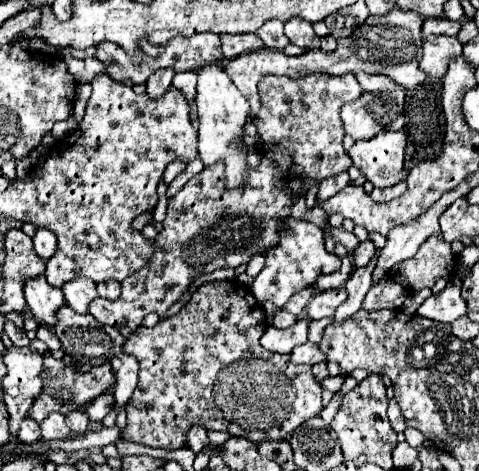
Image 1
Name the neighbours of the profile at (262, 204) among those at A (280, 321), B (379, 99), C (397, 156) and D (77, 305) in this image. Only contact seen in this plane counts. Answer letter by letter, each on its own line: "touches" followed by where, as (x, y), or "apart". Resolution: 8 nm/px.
A: apart
B: touches (341, 108)
C: touches (349, 157)
D: touches (91, 303)

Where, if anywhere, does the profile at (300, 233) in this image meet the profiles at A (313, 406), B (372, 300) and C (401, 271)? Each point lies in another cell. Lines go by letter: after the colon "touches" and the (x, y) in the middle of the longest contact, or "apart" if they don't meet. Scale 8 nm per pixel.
A: touches (254, 296)
B: apart
C: apart

